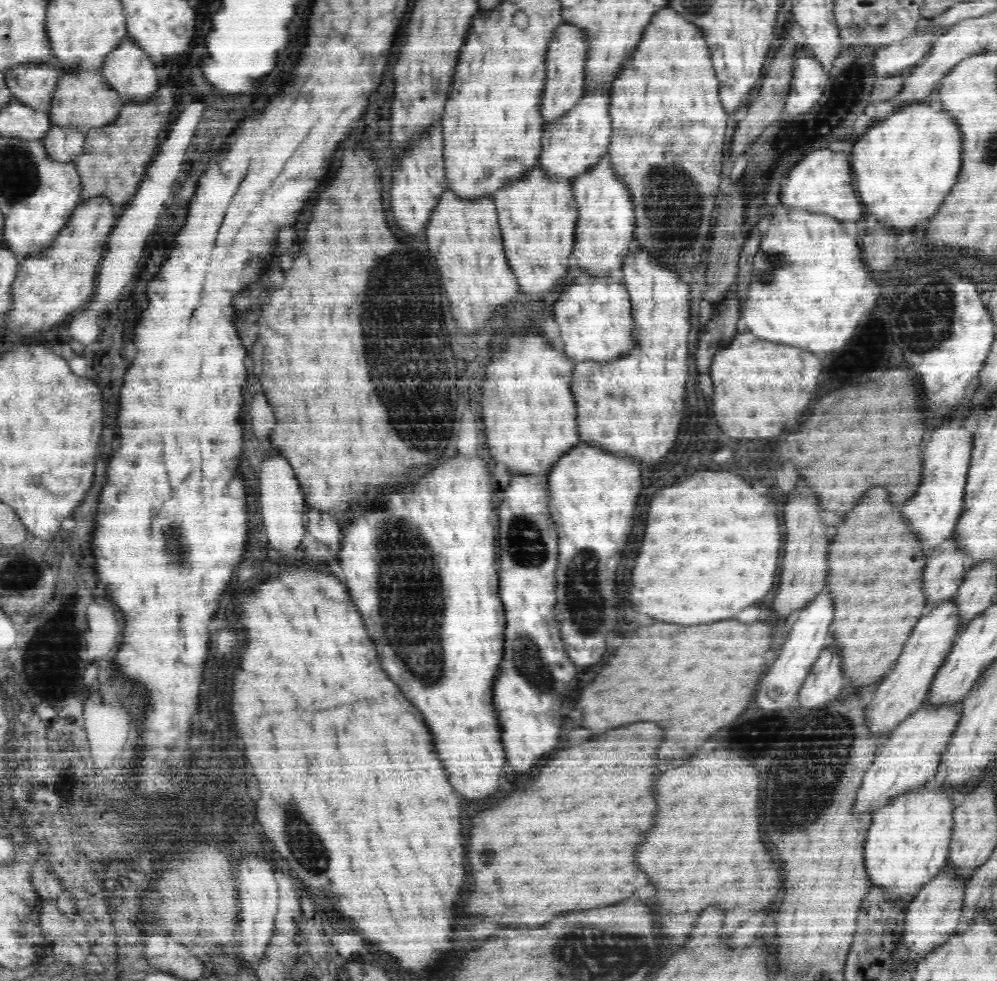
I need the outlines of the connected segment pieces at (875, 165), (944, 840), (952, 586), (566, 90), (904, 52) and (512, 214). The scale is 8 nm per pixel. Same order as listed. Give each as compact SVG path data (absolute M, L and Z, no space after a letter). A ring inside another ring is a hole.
M910 104L898 112L890 113L884 122L872 125L854 144L850 159L855 192L864 202L867 220L893 228L895 232L904 232L904 228L913 228L918 222L936 214L960 174L964 142L956 124L957 118L952 120L944 110L940 110L938 104Z
M919 785L888 799L882 809L872 814L871 825L865 842L865 867L868 869L869 883L883 890L890 902L900 898L914 898L918 890L930 881L939 868L946 864L949 846L952 842L953 826L952 804L946 796L946 790L922 790Z
M952 536L940 544L928 558L926 565L927 608L954 599L968 570L968 559Z
M563 22L556 28L554 38L551 37L550 45L547 48L546 58L546 83L543 85L541 93L542 118L549 124L556 121L556 118L564 118L566 112L572 111L577 107L577 102L584 94L584 65L586 65L586 42L582 30L578 32L578 27L571 26L570 23Z
M940 25L934 27L934 30L933 33L914 34L912 40L894 42L886 48L880 48L876 52L876 58L872 60L872 68L876 72L876 78L894 76L904 68L916 66L924 58L924 54L930 50L930 46L935 43L934 40L944 34L944 29ZM934 30L938 30L938 32L934 32Z
M538 166L526 184L514 184L514 188L498 192L498 198L494 194L494 204L498 208L498 220L504 238L503 250L506 250L508 264L518 278L519 290L536 298L554 290L570 266L570 260L566 258L570 258L574 248L578 207L574 208L573 183L550 178Z

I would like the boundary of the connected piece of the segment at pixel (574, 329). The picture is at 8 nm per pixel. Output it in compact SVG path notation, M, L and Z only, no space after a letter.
M600 274L586 284L568 283L558 293L553 319L560 327L564 353L574 362L610 362L634 348L631 300L623 281L616 277Z

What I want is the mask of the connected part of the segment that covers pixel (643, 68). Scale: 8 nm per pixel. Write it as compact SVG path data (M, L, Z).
M664 8L662 12L658 12L658 16L654 16L654 20L650 20L650 28L646 28L646 36L642 36L642 44L638 44L638 52L634 52L634 60L630 60L630 64L626 64L626 72L622 72L622 80L616 80L614 92L610 91L610 116L612 116L612 134L609 152L607 156L610 158L611 170L614 170L615 176L620 176L618 180L627 188L627 194L632 194L634 200L634 208L636 208L636 240L638 246L648 248L648 252L654 252L662 262L664 268L676 270L678 274L686 274L690 272L694 266L700 264L700 256L706 249L706 240L710 242L710 218L712 218L712 210L714 210L714 200L716 200L716 190L721 184L720 172L723 170L722 154L724 154L724 134L726 134L726 120L729 117L718 98L718 80L714 76L715 68L712 66L710 49L707 47L706 39L703 32L698 30L694 24L690 24L688 20L682 20L682 15L678 14L673 8Z

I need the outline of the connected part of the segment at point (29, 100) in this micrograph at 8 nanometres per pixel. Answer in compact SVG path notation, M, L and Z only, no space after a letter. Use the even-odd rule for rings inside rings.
M38 63L14 66L3 74L14 100L34 110L49 112L58 79L62 76L60 68Z

